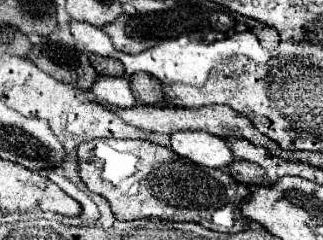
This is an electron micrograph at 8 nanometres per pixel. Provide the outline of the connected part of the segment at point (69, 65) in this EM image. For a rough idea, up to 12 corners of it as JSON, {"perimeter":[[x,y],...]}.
{"perimeter":[[28,35],[28,59],[54,79],[90,89],[88,55],[50,37]]}

